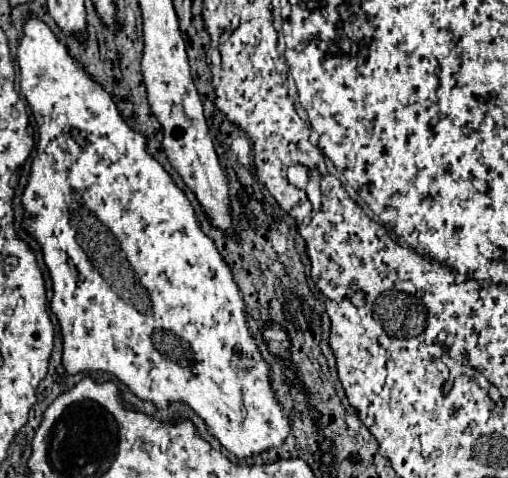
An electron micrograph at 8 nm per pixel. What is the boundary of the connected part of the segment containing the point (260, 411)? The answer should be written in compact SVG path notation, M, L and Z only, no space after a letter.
M31 16L25 20L23 38L17 48L17 62L20 69L19 91L27 100L37 126L39 126L39 160L33 160L31 176L23 192L23 208L27 212L25 228L37 238L43 250L45 264L51 272L53 280L53 300L51 310L55 312L57 320L61 322L61 334L63 334L63 366L69 374L77 374L83 370L101 370L115 374L123 384L131 388L131 392L137 398L155 402L157 408L165 408L173 400L181 400L187 406L191 406L209 426L209 432L237 458L259 454L271 446L281 446L287 438L289 422L283 414L279 402L275 402L271 384L269 384L269 366L261 360L261 354L253 342L253 336L247 328L245 318L245 306L243 298L239 294L239 288L235 286L231 278L229 266L223 262L223 256L217 252L211 238L203 236L197 216L193 212L191 202L185 198L183 190L175 186L171 176L163 170L163 166L147 154L145 150L145 138L137 132L133 132L123 118L119 118L119 110L115 110L115 102L107 98L107 92L91 82L87 74L83 74L83 68L69 56L67 48L55 38L51 28L41 22L37 16Z

